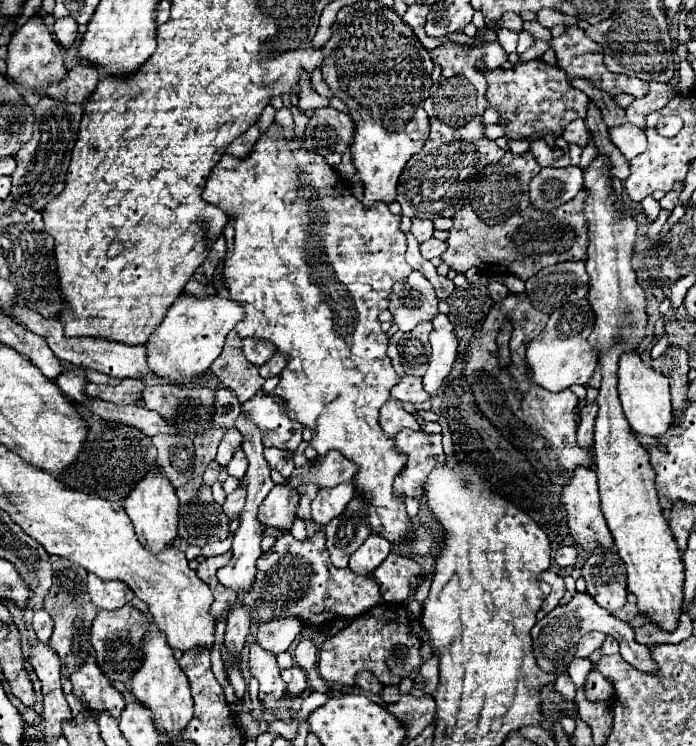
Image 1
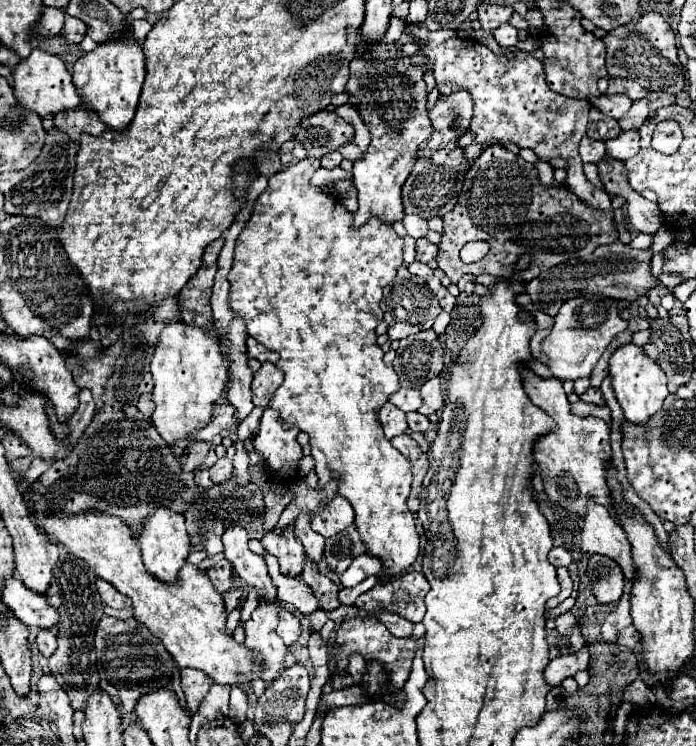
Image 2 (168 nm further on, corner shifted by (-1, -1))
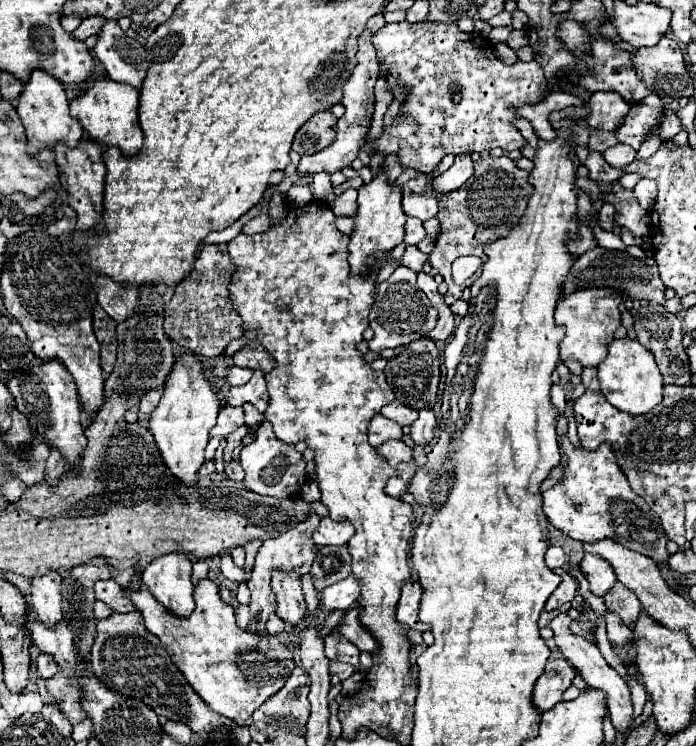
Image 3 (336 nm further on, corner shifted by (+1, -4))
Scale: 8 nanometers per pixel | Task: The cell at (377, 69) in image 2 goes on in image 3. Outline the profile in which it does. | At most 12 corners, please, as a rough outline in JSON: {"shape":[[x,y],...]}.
{"shape":[[379,172],[359,188],[351,274],[403,242],[401,188]]}

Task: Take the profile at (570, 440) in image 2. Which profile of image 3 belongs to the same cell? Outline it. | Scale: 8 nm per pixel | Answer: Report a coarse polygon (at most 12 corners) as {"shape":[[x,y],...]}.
{"shape":[[609,444],[573,448],[543,492],[549,522],[579,542],[613,538],[667,562],[659,516]]}

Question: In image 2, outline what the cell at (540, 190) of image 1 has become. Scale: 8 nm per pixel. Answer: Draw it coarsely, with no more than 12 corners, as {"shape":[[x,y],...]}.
{"shape":[[541,161],[535,163],[543,187],[561,187],[553,177],[553,167]]}

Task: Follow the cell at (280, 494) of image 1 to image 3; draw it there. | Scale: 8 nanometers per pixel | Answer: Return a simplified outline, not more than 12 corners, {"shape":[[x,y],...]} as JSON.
{"shape":[[273,574],[277,616],[291,626],[307,610],[297,574]]}

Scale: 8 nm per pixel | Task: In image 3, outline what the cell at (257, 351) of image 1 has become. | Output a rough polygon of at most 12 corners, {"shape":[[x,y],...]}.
{"shape":[[261,344],[235,352],[233,364],[271,372],[275,362]]}

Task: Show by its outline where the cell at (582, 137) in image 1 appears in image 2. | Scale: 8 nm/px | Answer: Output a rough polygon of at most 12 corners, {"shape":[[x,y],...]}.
{"shape":[[585,135],[579,143],[583,163],[597,163],[605,143]]}

